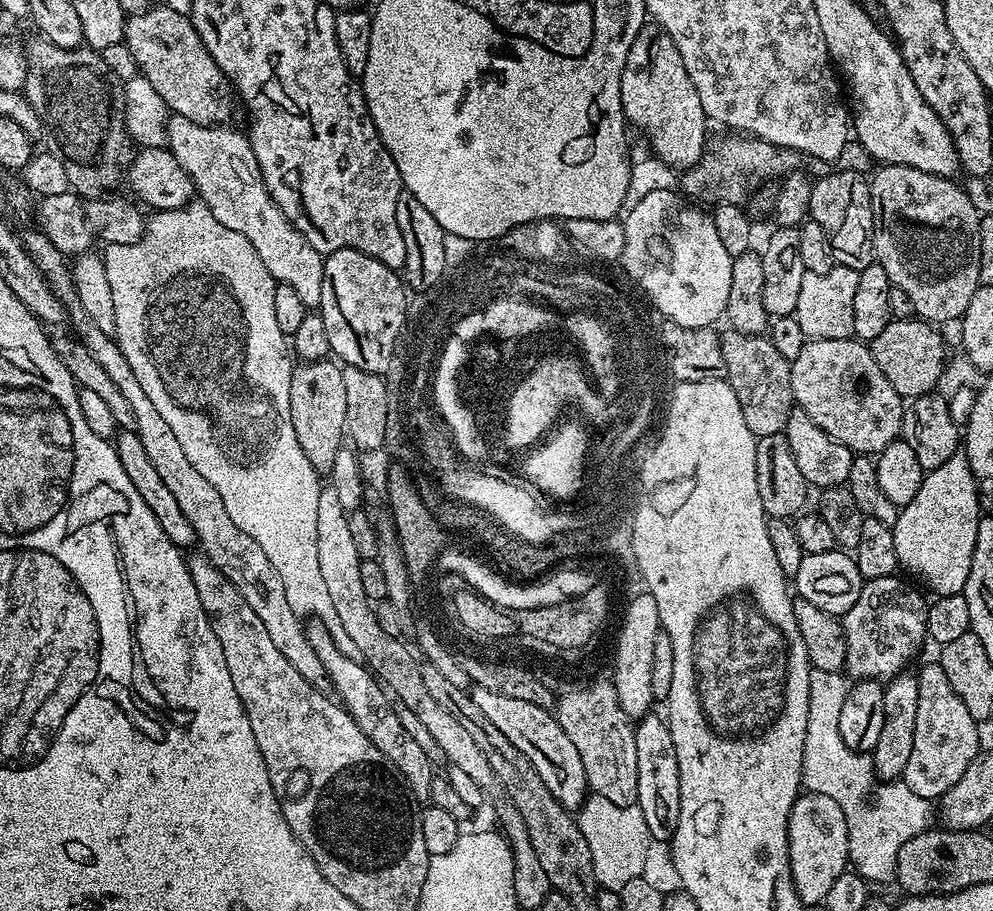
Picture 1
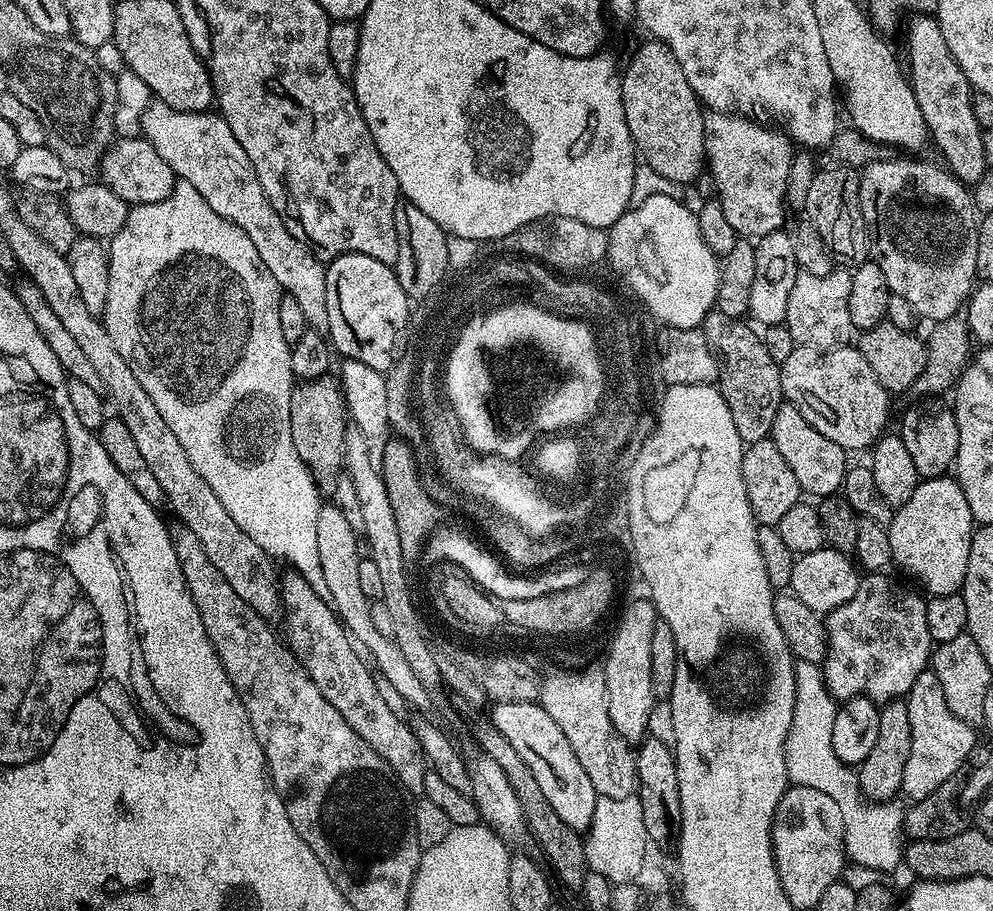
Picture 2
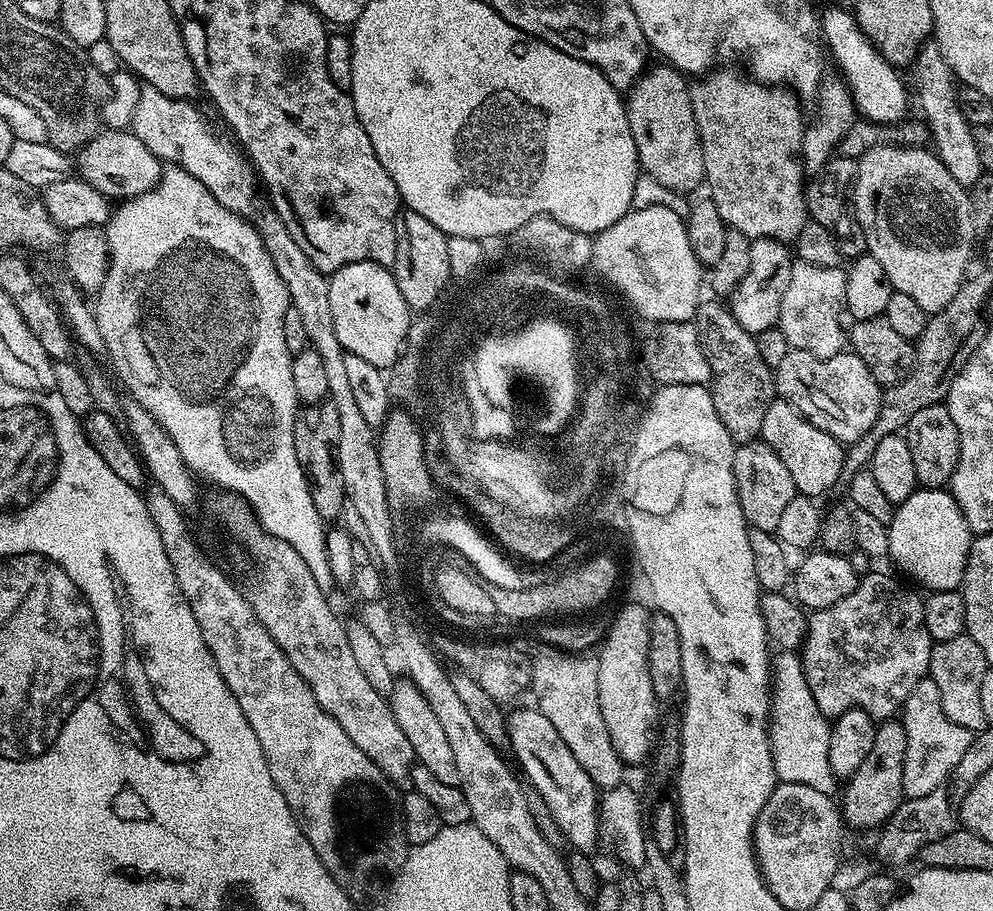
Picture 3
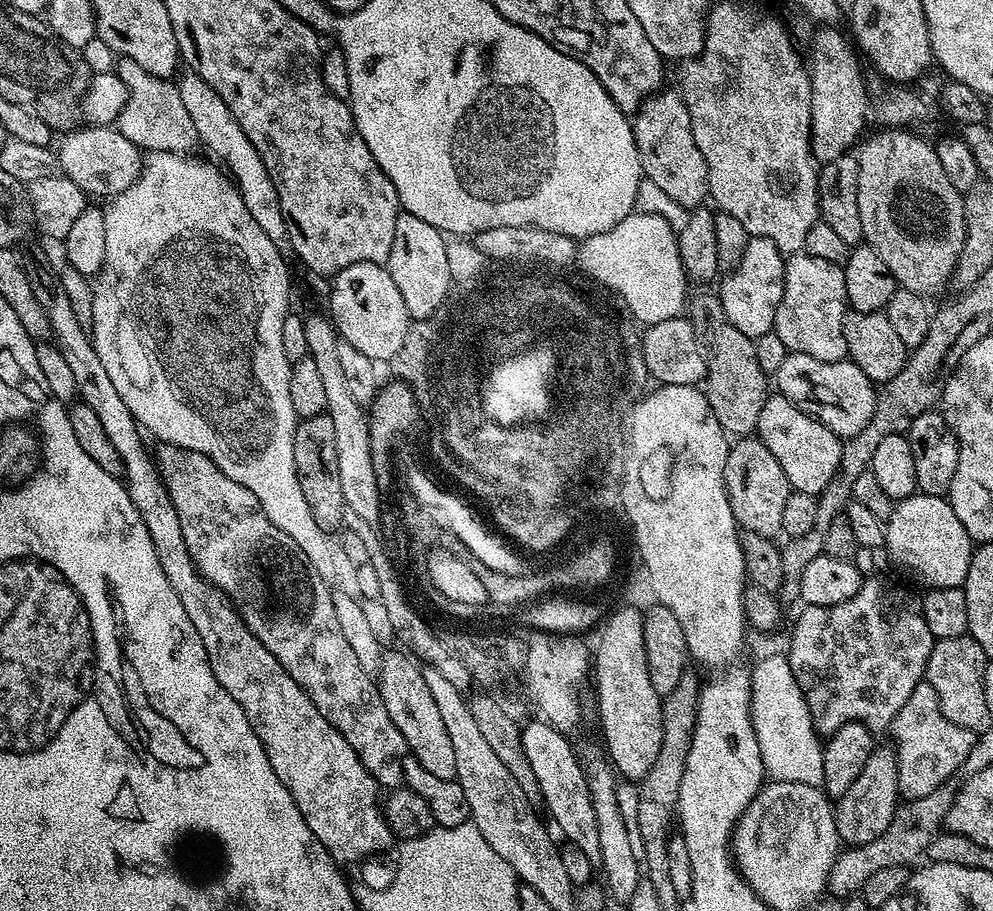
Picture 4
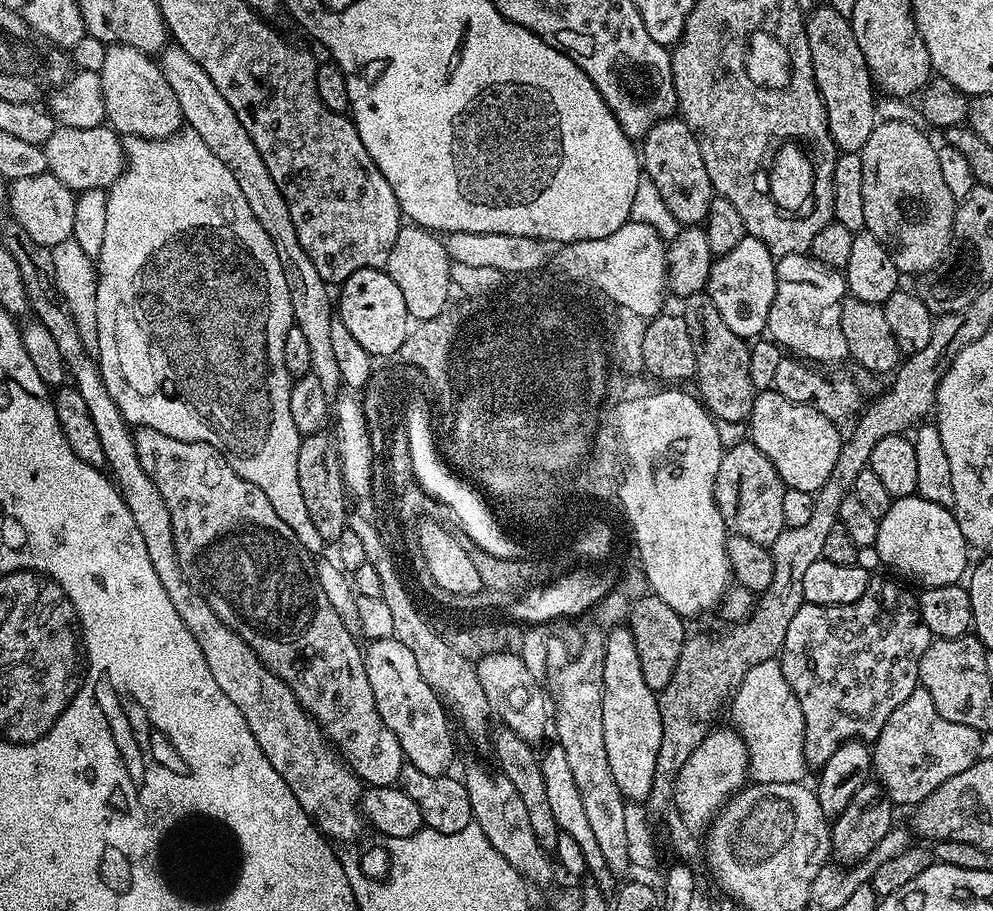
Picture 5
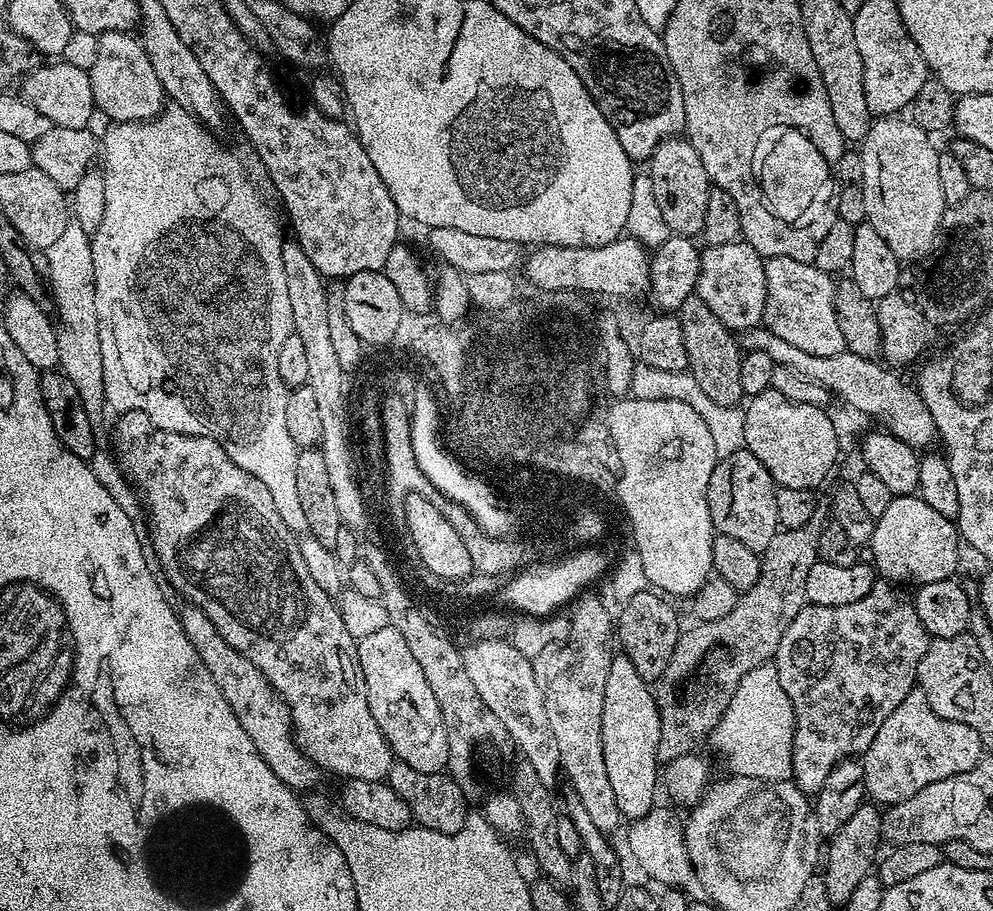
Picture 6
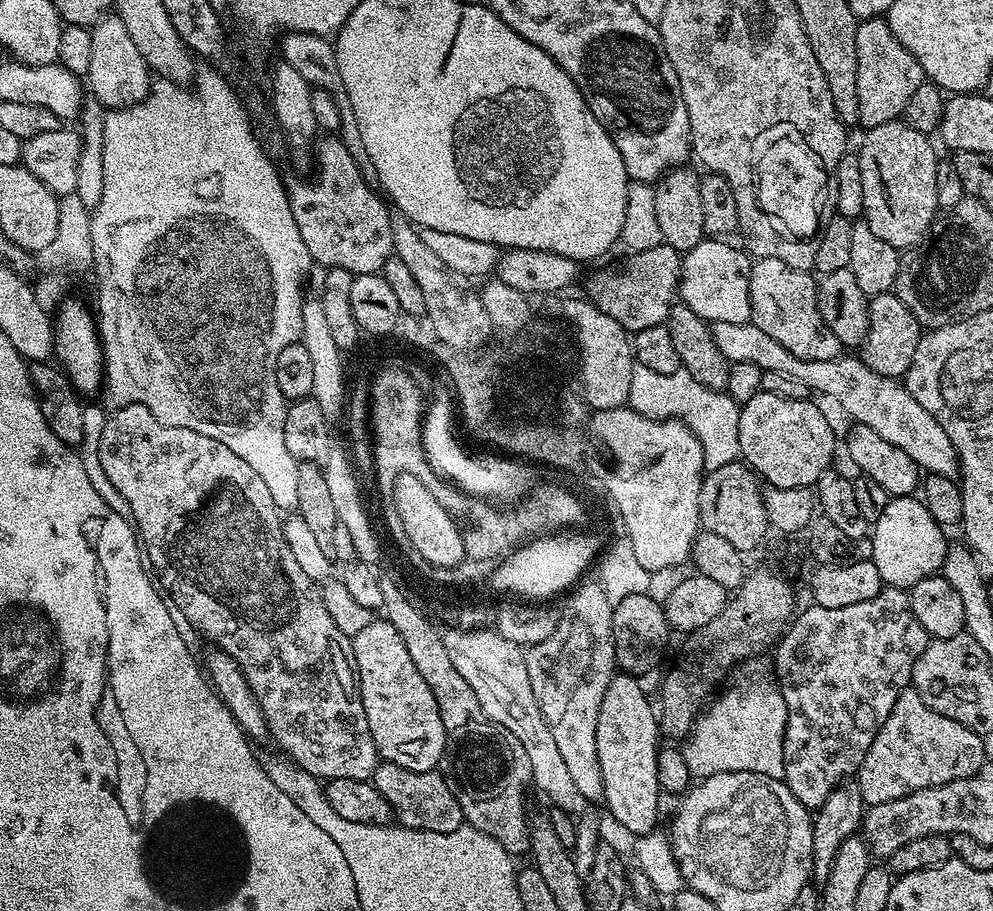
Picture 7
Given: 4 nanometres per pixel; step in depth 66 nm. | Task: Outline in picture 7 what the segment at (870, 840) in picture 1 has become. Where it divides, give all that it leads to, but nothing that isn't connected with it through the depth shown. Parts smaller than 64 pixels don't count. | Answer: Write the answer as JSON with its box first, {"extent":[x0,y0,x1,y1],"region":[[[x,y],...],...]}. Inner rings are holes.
{"extent":[682,658,786,780],"region":[[[768,658],[745,660],[731,673],[723,691],[697,716],[691,732],[683,741],[682,751],[689,777],[703,778],[714,774],[726,774],[727,772],[757,772],[758,774],[766,774],[775,780],[783,780],[782,742],[785,734],[786,702],[782,698],[780,687],[776,681],[773,661]]]}

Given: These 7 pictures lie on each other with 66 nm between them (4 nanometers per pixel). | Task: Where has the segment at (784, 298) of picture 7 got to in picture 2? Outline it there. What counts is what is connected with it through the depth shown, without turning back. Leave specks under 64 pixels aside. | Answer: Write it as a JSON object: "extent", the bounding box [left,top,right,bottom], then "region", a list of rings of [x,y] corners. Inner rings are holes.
{"extent":[784,266,854,350],"region":[[[843,266],[833,267],[830,274],[810,274],[800,271],[794,282],[794,290],[790,290],[790,306],[786,306],[784,323],[788,325],[790,334],[794,334],[797,344],[805,344],[811,348],[827,350],[845,343],[848,335],[854,332],[850,322],[850,282],[852,272]]]}

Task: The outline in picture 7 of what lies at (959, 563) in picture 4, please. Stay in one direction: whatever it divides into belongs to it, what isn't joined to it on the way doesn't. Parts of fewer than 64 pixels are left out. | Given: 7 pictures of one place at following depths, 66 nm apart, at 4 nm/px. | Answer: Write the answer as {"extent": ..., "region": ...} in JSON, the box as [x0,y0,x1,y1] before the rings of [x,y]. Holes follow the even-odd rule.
{"extent":[870,496,950,590],"region":[[[894,496],[889,499],[886,510],[871,525],[870,537],[873,540],[874,566],[878,566],[881,585],[890,588],[902,588],[911,590],[922,578],[930,578],[937,575],[944,567],[944,559],[950,547],[950,541],[947,540],[945,529],[940,527],[934,518],[930,518],[930,510],[926,510],[923,499],[911,496]]]}

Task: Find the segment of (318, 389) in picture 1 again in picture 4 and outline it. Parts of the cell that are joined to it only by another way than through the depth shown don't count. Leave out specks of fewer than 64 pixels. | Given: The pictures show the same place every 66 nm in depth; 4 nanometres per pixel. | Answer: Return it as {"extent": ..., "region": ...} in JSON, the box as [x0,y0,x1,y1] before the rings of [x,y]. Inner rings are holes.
{"extent":[294,414,344,533],"region":[[[325,414],[300,420],[294,434],[294,466],[306,506],[323,532],[339,533],[344,528],[344,499],[338,479],[338,450],[334,447],[334,422]]]}

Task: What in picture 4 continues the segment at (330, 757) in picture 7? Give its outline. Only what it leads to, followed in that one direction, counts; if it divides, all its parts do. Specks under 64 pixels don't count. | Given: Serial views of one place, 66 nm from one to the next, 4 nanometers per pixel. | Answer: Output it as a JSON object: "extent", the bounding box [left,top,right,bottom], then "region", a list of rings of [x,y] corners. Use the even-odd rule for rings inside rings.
{"extent":[154,443,409,789],"region":[[[161,443],[159,447],[154,452],[156,467],[160,469],[160,477],[174,502],[174,510],[178,510],[182,538],[196,569],[228,597],[254,638],[258,638],[258,642],[262,642],[262,646],[266,646],[266,650],[282,662],[286,674],[290,674],[290,678],[306,690],[310,702],[318,706],[318,714],[322,714],[322,718],[326,718],[326,722],[330,722],[330,726],[334,726],[334,730],[338,730],[338,734],[354,746],[354,754],[358,754],[362,766],[366,766],[381,789],[401,787],[404,784],[402,762],[409,755],[408,747],[398,726],[394,726],[390,714],[386,714],[386,702],[382,702],[377,681],[372,674],[364,671],[357,655],[346,642],[334,612],[333,589],[316,573],[317,565],[297,546],[294,538],[290,538],[290,534],[278,530],[278,526],[266,518],[258,498],[254,498],[242,482],[226,478],[226,474],[222,474],[222,470],[218,470],[206,454],[173,444]]]}

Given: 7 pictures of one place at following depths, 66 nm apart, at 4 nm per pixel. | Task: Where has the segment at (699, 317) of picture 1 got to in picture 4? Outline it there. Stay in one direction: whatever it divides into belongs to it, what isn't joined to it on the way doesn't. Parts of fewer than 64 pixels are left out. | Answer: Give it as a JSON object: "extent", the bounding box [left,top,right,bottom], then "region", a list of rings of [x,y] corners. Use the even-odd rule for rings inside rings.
{"extent":[583,211,690,324],"region":[[[633,211],[631,216],[622,218],[618,226],[606,230],[602,234],[583,237],[588,241],[583,250],[584,267],[599,276],[614,288],[619,288],[624,296],[628,297],[628,307],[634,320],[657,324],[681,315],[685,311],[686,301],[689,299],[690,281],[684,272],[682,258],[680,257],[680,241],[678,233],[672,229],[666,218],[658,218],[658,214],[642,214]]]}

